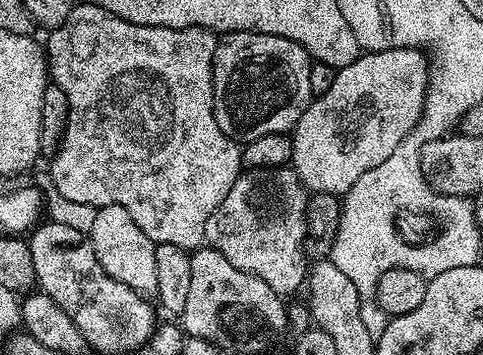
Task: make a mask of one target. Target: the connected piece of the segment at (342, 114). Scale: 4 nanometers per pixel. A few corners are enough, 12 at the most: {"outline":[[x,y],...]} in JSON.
{"outline":[[363,52],[290,133],[290,167],[342,197],[415,129],[429,60]]}

